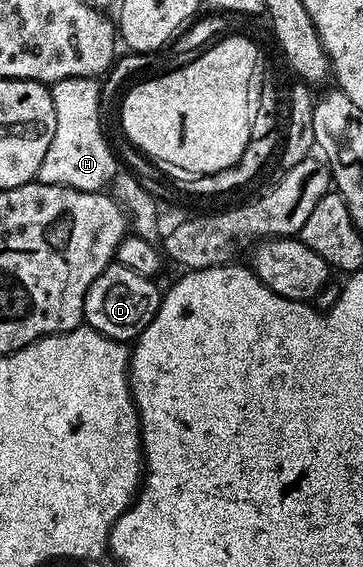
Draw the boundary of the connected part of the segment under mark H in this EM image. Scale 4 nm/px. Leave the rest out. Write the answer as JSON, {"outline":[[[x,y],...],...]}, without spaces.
{"outline":[[[94,77],[63,79],[52,85],[52,104],[55,106],[55,136],[44,155],[36,179],[47,185],[65,185],[81,192],[97,192],[108,187],[117,176],[117,160],[107,145],[99,114],[99,86]]]}

